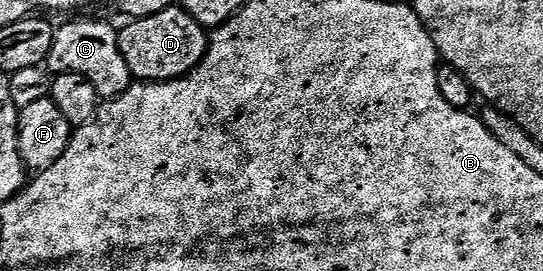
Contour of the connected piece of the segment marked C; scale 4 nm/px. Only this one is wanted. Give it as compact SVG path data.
M79 18L76 22L65 23L64 26L56 25L53 48L49 48L49 56L45 66L52 75L76 74L77 76L85 76L85 80L89 80L89 84L93 84L93 88L97 88L99 97L103 100L119 98L133 84L129 64L125 64L125 56L121 56L119 30L116 27L111 27L107 22L98 22L95 18Z

